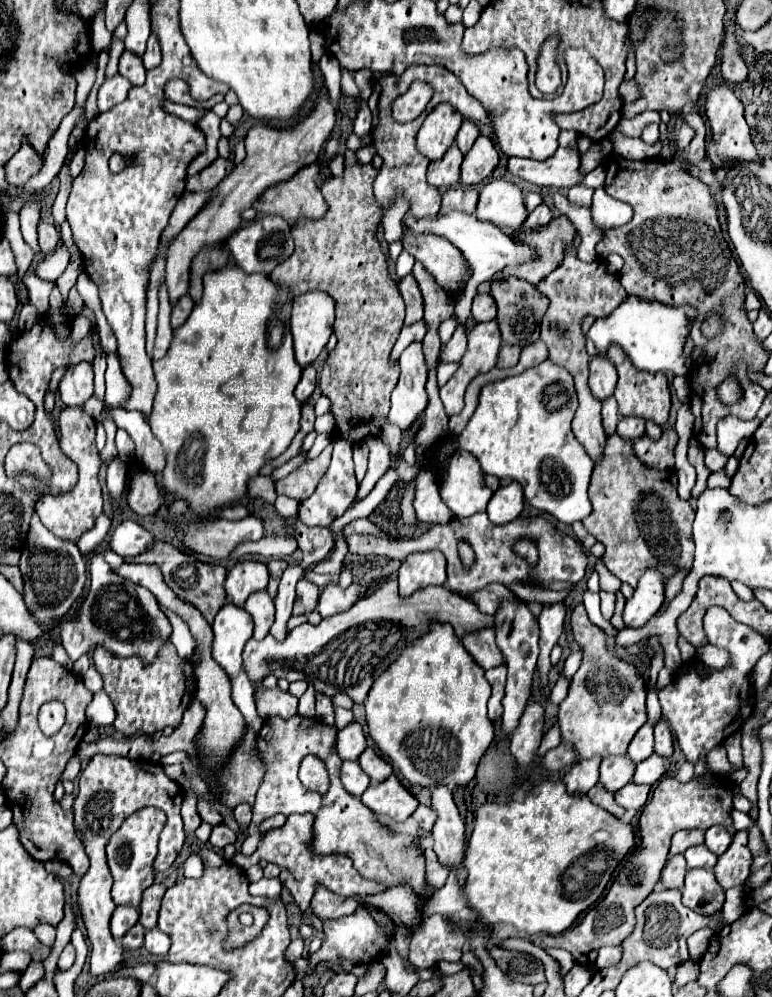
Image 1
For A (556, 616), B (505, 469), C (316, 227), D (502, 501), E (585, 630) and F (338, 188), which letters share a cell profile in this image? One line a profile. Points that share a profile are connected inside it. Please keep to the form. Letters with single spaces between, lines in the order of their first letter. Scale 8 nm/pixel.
A
B
C F
D
E

